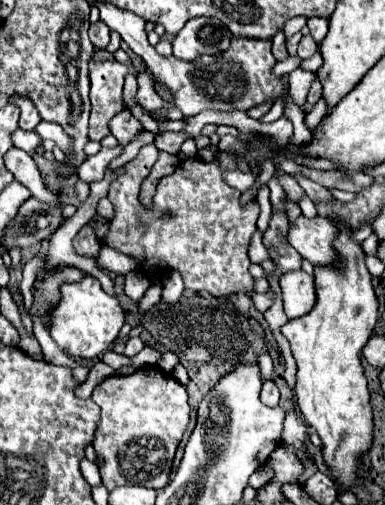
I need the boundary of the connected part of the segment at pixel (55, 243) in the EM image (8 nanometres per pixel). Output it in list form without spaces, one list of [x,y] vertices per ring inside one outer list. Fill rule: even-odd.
[[[106,172],[106,176],[104,176],[104,180],[102,180],[102,182],[92,182],[92,184],[90,184],[90,196],[86,198],[86,202],[82,202],[82,206],[76,210],[76,214],[74,214],[72,218],[66,218],[66,222],[62,224],[62,228],[58,228],[58,232],[54,232],[54,236],[50,238],[50,246],[48,246],[48,252],[46,252],[46,262],[44,262],[44,266],[36,272],[36,280],[44,280],[46,272],[50,272],[50,270],[66,268],[66,266],[74,266],[74,268],[80,268],[82,272],[92,274],[92,276],[98,278],[103,286],[103,290],[106,293],[115,296],[114,283],[107,273],[96,266],[96,258],[80,256],[80,254],[76,254],[76,250],[72,248],[72,238],[74,238],[74,236],[78,234],[78,230],[80,230],[84,224],[88,224],[88,222],[90,222],[90,218],[96,214],[98,200],[100,200],[100,198],[104,198],[104,196],[108,194],[108,186],[110,186],[110,182],[112,182],[112,180],[114,180],[114,172]]]

